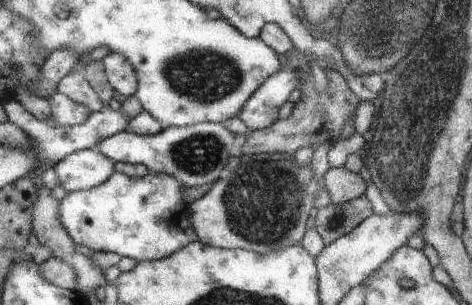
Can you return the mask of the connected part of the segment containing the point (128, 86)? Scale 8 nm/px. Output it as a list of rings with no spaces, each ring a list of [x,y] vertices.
[[[110,53],[104,59],[106,74],[111,85],[127,97],[132,97],[139,92],[139,78],[136,67],[127,56]]]

